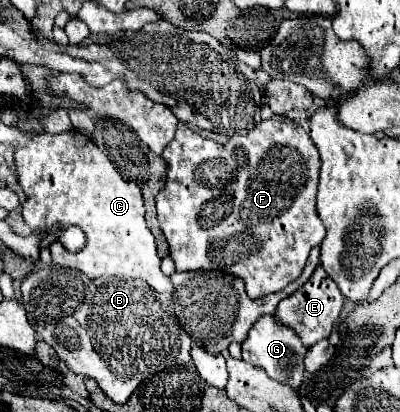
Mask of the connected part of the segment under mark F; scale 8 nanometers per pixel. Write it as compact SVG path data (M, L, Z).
M275 115L269 121L261 121L247 135L231 137L225 145L203 139L185 123L179 123L173 141L163 151L163 159L167 161L167 179L157 195L157 219L177 271L213 269L233 273L243 279L251 299L277 293L301 275L309 251L323 241L325 231L313 207L319 153L297 123Z

